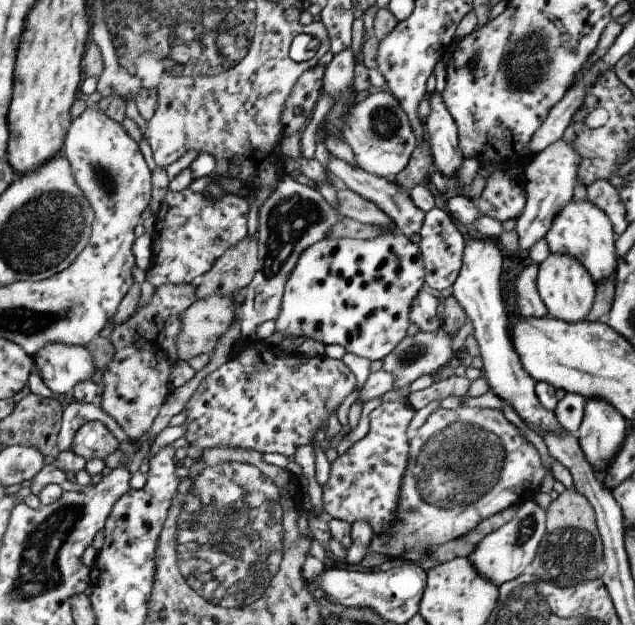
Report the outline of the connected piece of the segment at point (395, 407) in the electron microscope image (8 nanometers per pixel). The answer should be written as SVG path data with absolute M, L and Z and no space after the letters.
M406 400L383 402L369 413L369 432L330 463L329 479L322 486L325 518L340 519L350 524L354 521L367 521L374 529L375 535L383 535L391 527L392 520L397 519L401 483L403 483L403 475L407 469L410 441L407 437L407 429L413 417L415 417L415 410Z

